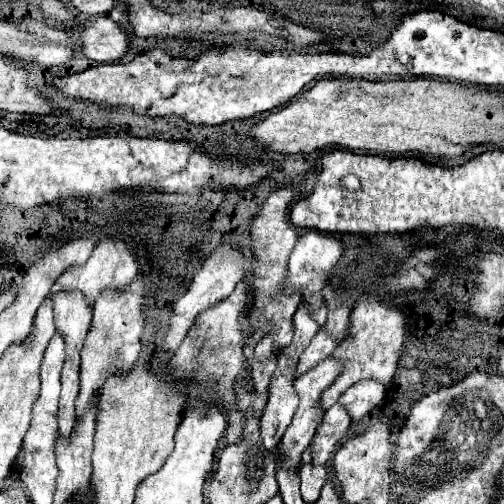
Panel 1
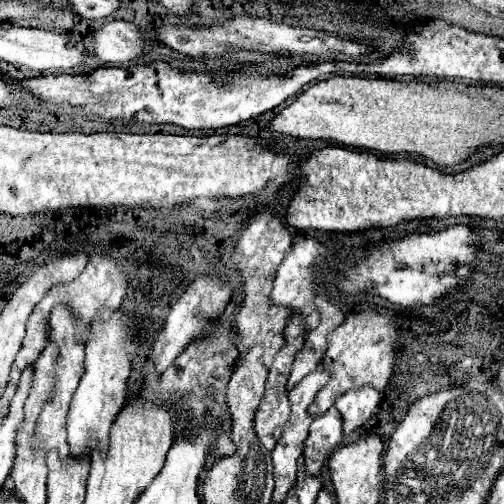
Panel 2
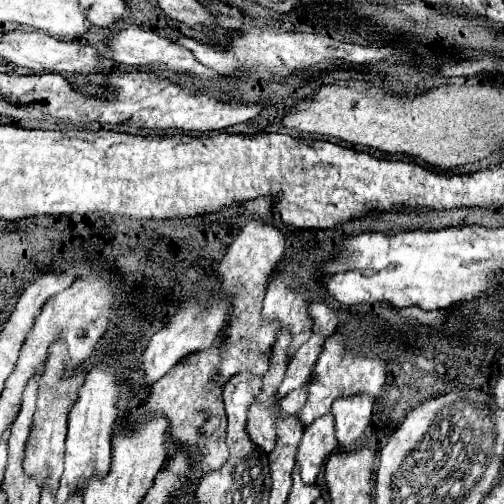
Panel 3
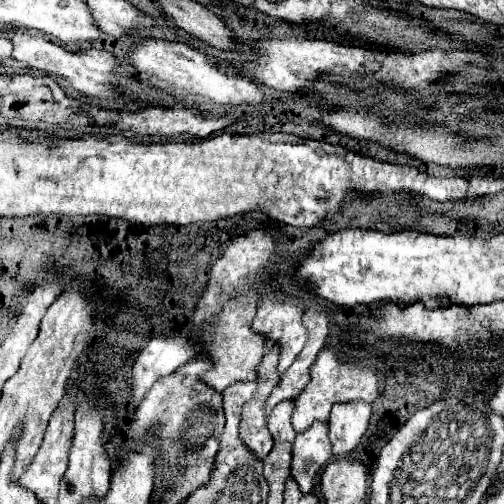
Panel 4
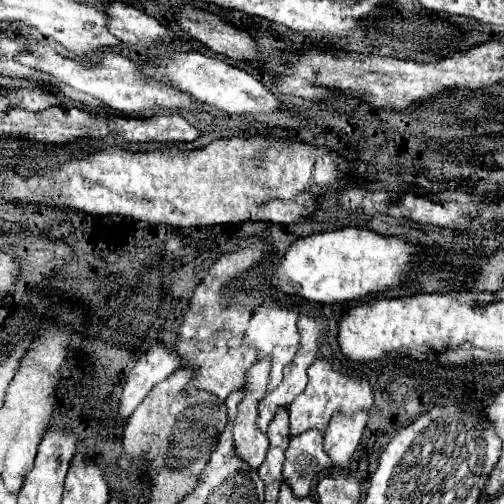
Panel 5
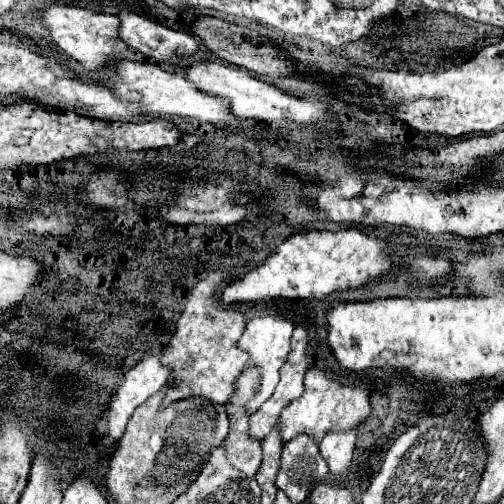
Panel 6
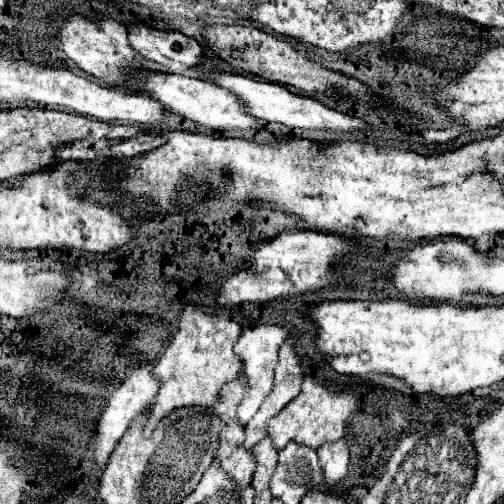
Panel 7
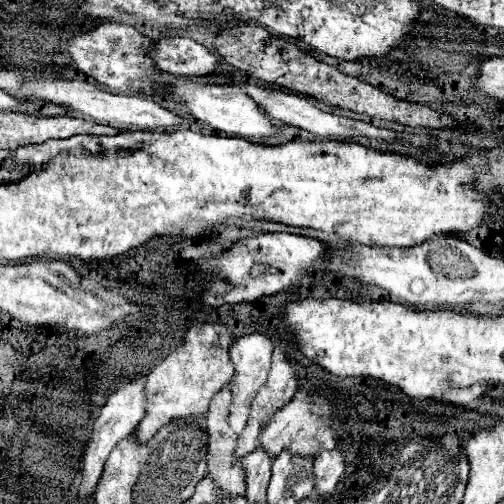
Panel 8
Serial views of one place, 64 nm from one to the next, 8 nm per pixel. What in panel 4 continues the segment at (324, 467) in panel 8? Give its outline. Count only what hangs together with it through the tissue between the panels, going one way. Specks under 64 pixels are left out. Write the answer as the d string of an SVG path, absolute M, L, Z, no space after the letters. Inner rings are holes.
M360 400L332 406L330 440L332 440L332 452L336 456L346 456L360 444L368 428L370 410L372 410L370 404Z

